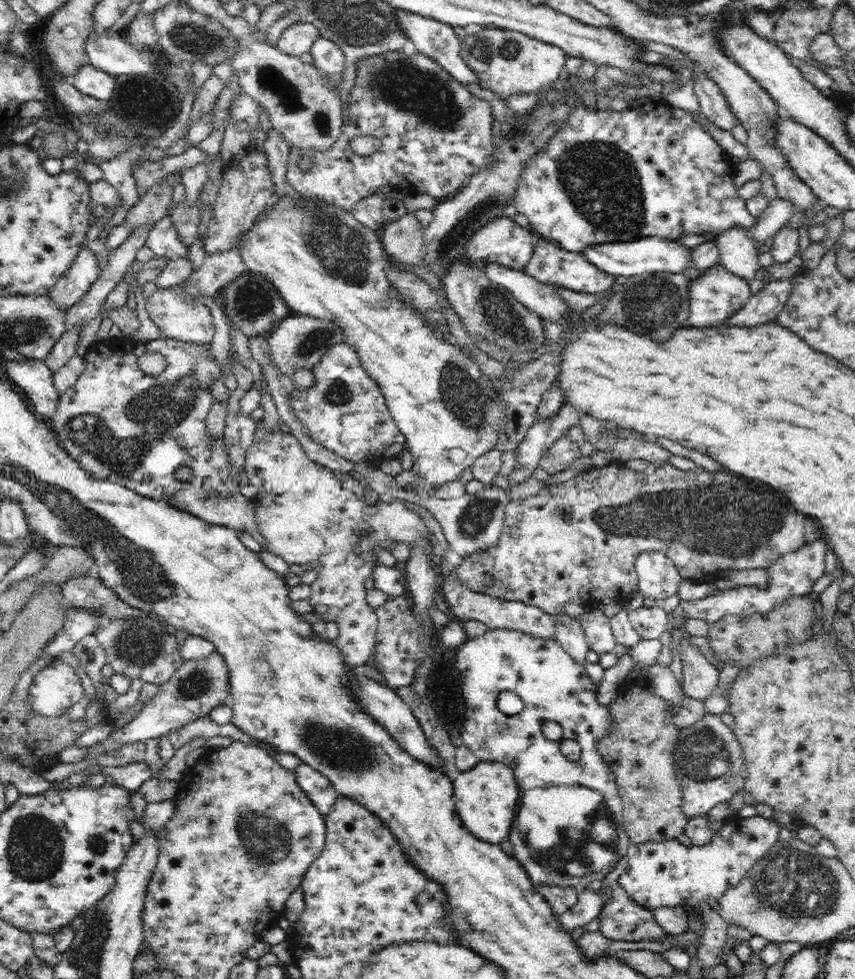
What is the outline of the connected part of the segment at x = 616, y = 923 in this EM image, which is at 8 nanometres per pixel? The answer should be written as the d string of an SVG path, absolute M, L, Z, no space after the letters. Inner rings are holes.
M627 854L622 856L618 864L608 873L602 880L605 888L610 888L611 899L608 899L607 905L600 913L599 919L601 920L601 933L609 938L611 941L624 940L624 942L640 942L641 940L662 941L664 938L670 936L666 929L657 921L653 909L647 909L628 897L624 887L619 884L619 876L626 870L628 866Z

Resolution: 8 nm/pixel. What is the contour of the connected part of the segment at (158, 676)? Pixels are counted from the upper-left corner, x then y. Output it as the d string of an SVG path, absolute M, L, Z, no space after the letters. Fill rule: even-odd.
M136 610L131 616L117 617L103 622L94 632L98 647L104 651L108 666L114 674L130 680L142 680L144 685L162 685L176 672L183 658L177 635L161 620Z

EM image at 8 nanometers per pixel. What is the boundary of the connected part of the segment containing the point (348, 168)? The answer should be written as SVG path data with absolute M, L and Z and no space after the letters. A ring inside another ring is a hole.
M390 50L387 54L382 52L380 54L372 54L372 56L364 56L363 58L360 58L360 61L357 63L355 68L357 70L355 79L355 81L357 81L357 85L353 90L350 90L348 100L346 100L346 106L344 106L344 108L346 108L346 116L344 116L344 118L349 117L349 119L342 122L342 133L339 140L332 147L314 154L315 159L318 160L318 164L307 173L303 173L297 166L299 158L296 160L286 160L285 178L297 190L298 194L303 197L320 197L323 198L326 203L335 203L336 205L342 206L344 209L350 211L354 210L354 206L356 206L362 198L366 198L366 196L370 196L371 194L378 192L376 190L380 190L382 186L392 188L392 190L401 192L401 194L405 194L405 196L429 194L441 201L458 194L464 186L468 185L472 179L477 177L479 172L486 169L490 169L490 171L492 171L497 167L501 158L497 156L498 151L496 151L496 144L494 143L494 107L492 107L492 103L485 99L480 99L480 97L474 95L474 93L470 91L468 86L456 81L456 78L452 77L452 74L448 73L448 71L438 63L438 60L428 56L425 52L420 52L419 50L416 54L406 54L406 52ZM360 134L372 135L382 140L382 150L372 156L354 156L350 151L348 144L354 136Z

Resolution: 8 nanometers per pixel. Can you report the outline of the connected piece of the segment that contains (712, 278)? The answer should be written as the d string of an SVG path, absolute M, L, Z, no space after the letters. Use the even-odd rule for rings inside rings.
M726 267L711 268L706 274L698 277L690 287L690 322L694 326L714 326L728 320L751 299L752 292L748 281Z

